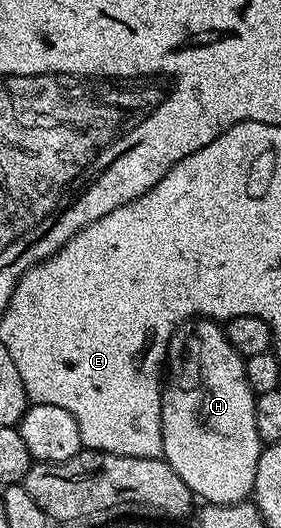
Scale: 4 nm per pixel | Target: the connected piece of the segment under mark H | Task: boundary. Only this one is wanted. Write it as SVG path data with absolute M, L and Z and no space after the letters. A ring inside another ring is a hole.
M197 318L190 322L184 322L176 329L167 346L165 359L165 381L162 383L163 399L161 400L161 424L163 425L163 458L171 465L173 472L185 480L185 484L191 490L196 499L204 498L204 503L213 506L232 506L238 502L246 502L255 493L255 481L257 480L257 460L263 450L264 443L257 436L257 416L255 415L255 400L257 395L250 388L250 382L246 376L246 361L242 354L238 354L227 343L223 334L223 327L218 321L210 318Z

